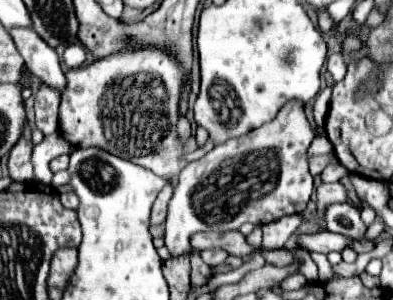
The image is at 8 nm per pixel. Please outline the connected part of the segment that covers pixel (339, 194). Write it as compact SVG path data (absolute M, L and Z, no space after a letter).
M341 182L335 184L321 184L317 190L317 216L315 216L315 228L325 230L325 206L331 206L333 202L345 202L347 192Z

